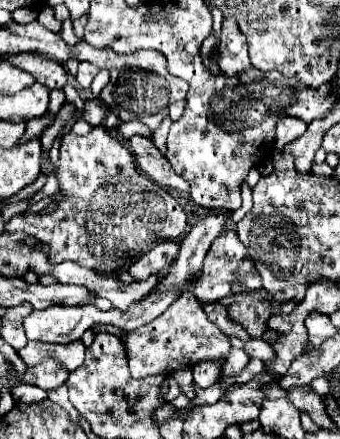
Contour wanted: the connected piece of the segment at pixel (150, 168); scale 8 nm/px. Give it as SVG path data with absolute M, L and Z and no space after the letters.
M135 135L135 137L131 137L127 141L127 145L133 151L141 171L147 173L157 185L167 187L167 189L175 189L179 193L187 193L189 183L185 179L181 179L181 175L177 175L169 167L165 155L155 147L153 141L149 141L149 139L141 137L141 135Z

